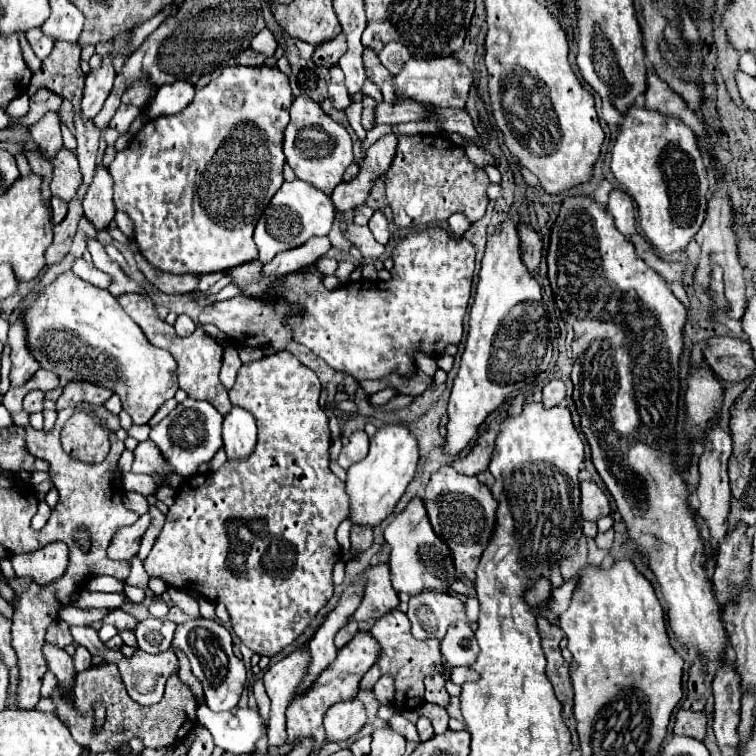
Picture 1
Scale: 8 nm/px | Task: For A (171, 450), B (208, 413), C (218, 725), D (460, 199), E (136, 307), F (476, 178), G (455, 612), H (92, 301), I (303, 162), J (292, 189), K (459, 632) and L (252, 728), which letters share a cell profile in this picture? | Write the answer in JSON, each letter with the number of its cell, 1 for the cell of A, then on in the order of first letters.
{"A":1,"B":1,"C":2,"D":3,"E":4,"F":3,"G":5,"H":6,"I":7,"J":8,"K":9,"L":2}

